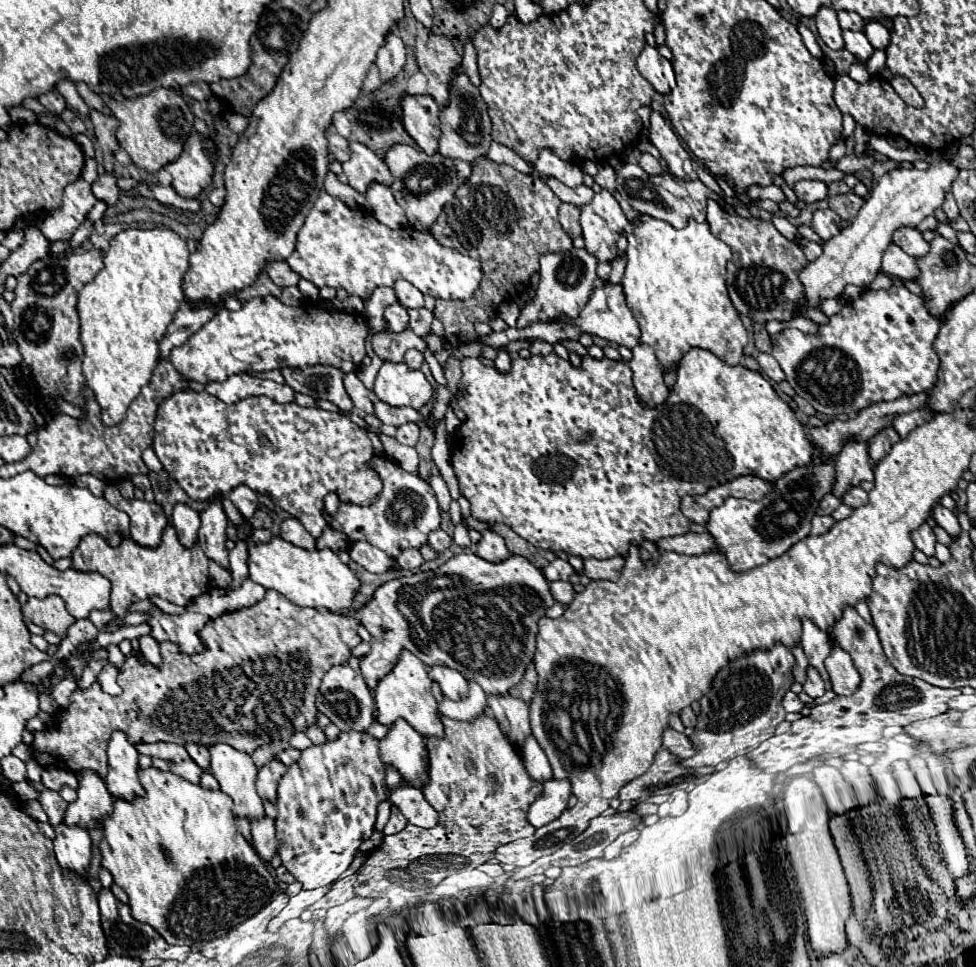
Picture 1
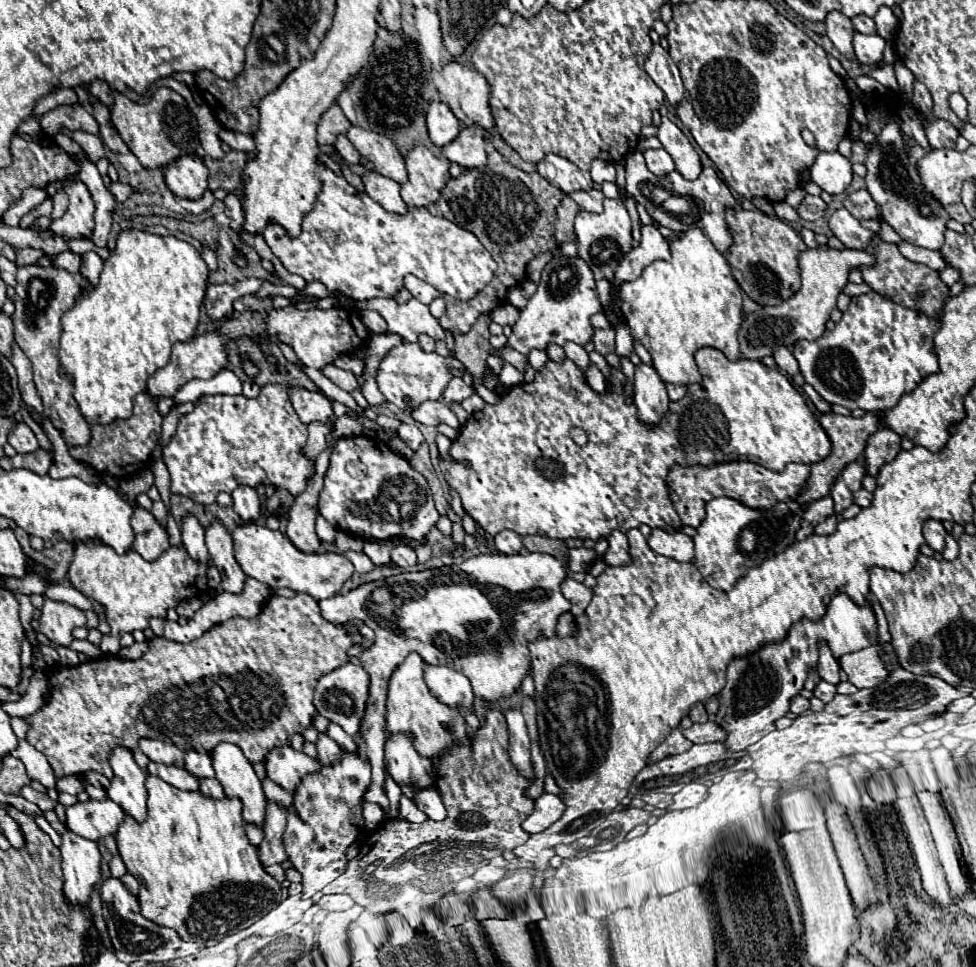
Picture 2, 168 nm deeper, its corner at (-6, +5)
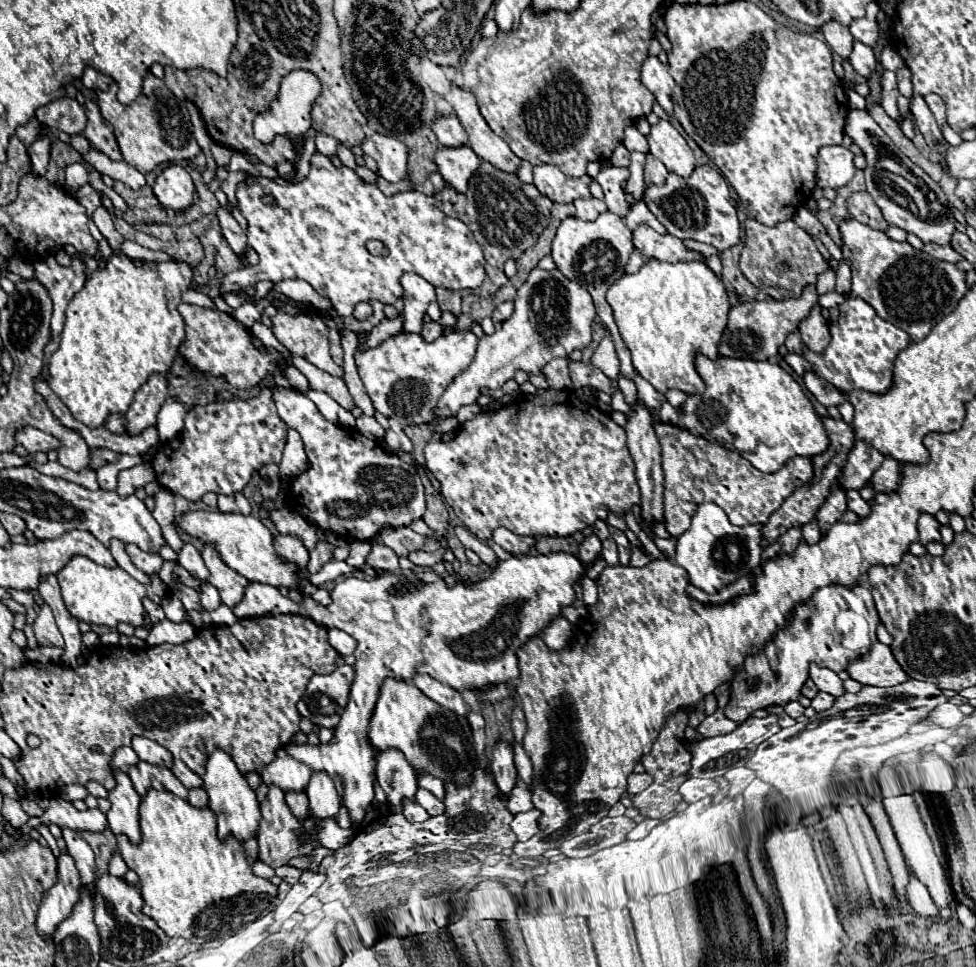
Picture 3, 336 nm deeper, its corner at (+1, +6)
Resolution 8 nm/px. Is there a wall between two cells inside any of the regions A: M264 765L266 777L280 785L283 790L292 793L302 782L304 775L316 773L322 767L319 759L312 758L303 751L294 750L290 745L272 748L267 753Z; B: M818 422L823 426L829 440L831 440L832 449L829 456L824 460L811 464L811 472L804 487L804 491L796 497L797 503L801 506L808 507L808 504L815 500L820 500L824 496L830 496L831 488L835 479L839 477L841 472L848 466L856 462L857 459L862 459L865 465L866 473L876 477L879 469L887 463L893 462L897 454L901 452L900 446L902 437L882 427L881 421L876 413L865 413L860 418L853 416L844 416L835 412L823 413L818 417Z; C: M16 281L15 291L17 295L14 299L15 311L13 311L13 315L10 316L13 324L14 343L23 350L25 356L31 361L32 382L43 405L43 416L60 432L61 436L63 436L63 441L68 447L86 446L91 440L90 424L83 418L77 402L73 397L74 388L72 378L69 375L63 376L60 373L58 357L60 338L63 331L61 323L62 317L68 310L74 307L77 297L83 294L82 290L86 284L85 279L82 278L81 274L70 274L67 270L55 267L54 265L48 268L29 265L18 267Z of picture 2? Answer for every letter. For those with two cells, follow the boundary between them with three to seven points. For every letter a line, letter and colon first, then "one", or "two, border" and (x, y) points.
A: one
B: two, border (881, 427), (866, 440), (861, 455), (862, 458)
C: one

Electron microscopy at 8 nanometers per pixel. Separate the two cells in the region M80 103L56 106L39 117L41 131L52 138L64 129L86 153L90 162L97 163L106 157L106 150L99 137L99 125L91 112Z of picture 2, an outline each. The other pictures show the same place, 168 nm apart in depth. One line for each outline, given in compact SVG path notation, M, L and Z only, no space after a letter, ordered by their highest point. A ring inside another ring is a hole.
M80 103L56 106L39 117L41 131L52 138L64 129L69 133L76 131L99 135L99 125L91 112L83 108Z
M81 131L69 133L69 135L81 146L90 162L97 163L100 158L106 157L106 150L99 135Z

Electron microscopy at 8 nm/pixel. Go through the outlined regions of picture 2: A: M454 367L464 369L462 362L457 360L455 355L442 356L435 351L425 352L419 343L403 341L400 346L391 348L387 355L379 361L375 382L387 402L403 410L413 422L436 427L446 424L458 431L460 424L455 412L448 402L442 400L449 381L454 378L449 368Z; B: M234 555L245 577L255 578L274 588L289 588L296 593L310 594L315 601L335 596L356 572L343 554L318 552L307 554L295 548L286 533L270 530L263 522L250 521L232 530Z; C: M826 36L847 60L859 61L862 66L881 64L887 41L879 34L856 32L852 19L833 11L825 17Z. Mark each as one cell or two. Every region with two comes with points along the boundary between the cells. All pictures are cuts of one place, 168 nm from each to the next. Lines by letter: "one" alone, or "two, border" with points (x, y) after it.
A: two, border (441, 399), (423, 401), (411, 412), (410, 416)
B: one
C: two, border (855, 31), (851, 42), (857, 59)

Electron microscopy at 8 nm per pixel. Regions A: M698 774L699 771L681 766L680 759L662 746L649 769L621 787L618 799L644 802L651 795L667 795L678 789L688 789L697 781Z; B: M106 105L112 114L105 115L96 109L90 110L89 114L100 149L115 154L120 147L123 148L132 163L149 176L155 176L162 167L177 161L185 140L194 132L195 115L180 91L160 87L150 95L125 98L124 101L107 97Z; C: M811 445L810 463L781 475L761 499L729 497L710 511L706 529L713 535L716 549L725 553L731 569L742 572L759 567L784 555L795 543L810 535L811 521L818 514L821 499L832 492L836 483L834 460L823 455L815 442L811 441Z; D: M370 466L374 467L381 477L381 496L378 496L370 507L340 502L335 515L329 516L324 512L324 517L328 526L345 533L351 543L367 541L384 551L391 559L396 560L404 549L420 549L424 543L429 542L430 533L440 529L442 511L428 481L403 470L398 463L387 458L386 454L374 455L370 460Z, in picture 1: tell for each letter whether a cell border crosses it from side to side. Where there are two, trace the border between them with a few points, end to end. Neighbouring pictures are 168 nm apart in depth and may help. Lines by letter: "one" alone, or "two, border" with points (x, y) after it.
A: one
B: two, border (112, 113), (118, 120), (115, 137), (120, 146)
C: one
D: one

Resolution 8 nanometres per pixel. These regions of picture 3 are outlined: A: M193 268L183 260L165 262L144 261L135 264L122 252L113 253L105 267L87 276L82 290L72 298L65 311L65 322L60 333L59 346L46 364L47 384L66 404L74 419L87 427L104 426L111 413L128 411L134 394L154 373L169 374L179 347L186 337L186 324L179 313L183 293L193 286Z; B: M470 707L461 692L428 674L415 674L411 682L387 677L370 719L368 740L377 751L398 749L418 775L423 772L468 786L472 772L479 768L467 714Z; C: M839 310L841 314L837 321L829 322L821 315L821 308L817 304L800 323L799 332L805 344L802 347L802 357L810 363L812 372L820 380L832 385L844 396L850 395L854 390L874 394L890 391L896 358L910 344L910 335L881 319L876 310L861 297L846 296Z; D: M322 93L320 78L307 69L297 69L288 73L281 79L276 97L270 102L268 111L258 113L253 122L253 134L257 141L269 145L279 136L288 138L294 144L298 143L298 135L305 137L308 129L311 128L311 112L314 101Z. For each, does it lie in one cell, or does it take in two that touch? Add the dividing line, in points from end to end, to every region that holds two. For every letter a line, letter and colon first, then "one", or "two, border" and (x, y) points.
A: one
B: two, border (411, 681), (425, 696), (434, 700), (442, 707), (448, 708), (459, 715), (466, 716)
C: two, border (829, 322), (828, 331), (830, 337), (825, 349), (821, 352), (816, 352), (805, 346)
D: one

